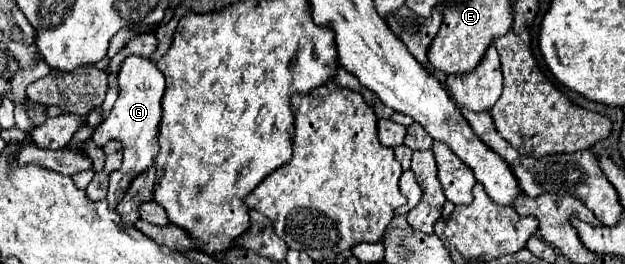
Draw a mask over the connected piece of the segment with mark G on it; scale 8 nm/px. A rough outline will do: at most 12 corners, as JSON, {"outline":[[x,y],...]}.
{"outline":[[128,56],[120,96],[94,134],[118,140],[114,210],[128,182],[158,152],[164,76],[148,58]]}

